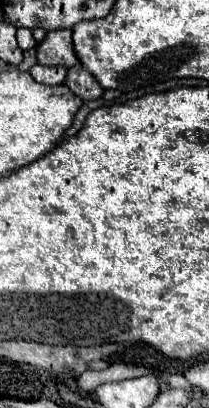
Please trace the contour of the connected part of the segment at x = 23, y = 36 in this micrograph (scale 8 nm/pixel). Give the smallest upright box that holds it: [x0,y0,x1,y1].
[16,28,36,50]

